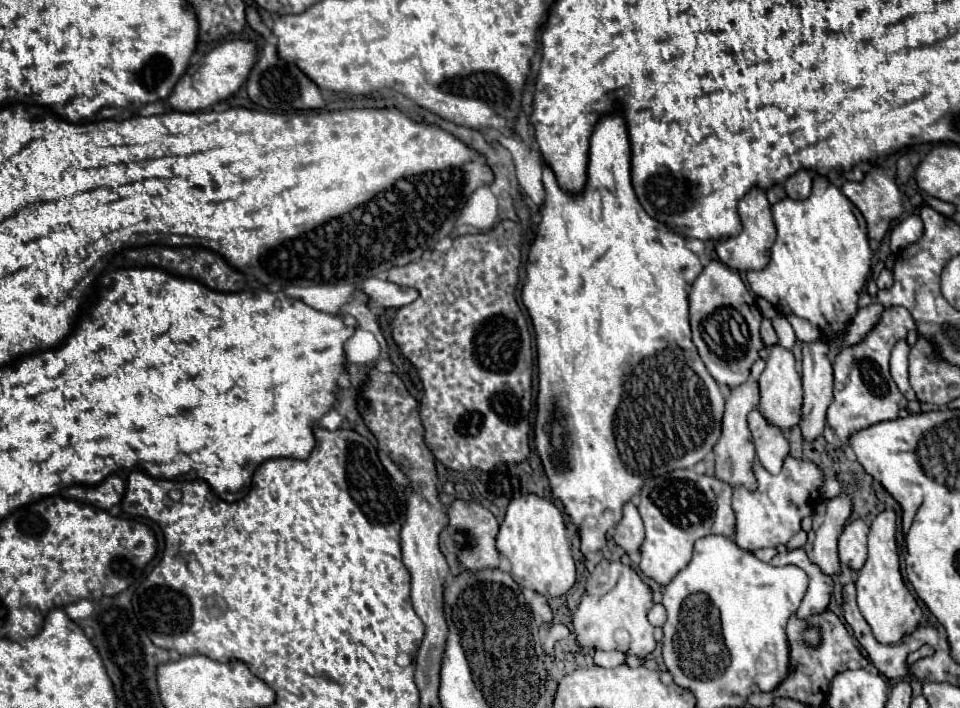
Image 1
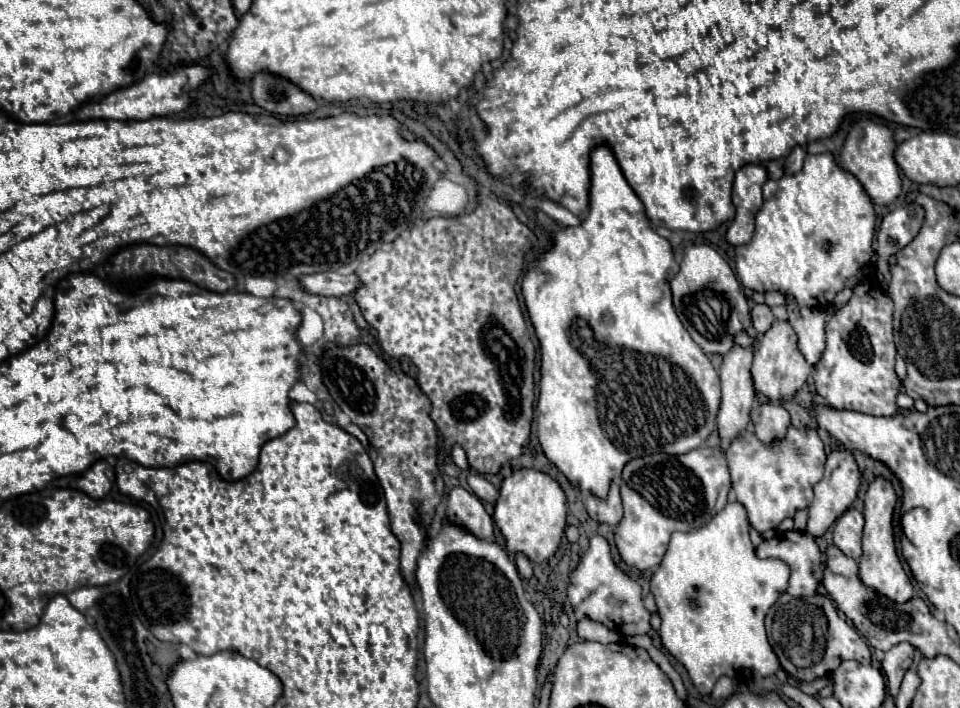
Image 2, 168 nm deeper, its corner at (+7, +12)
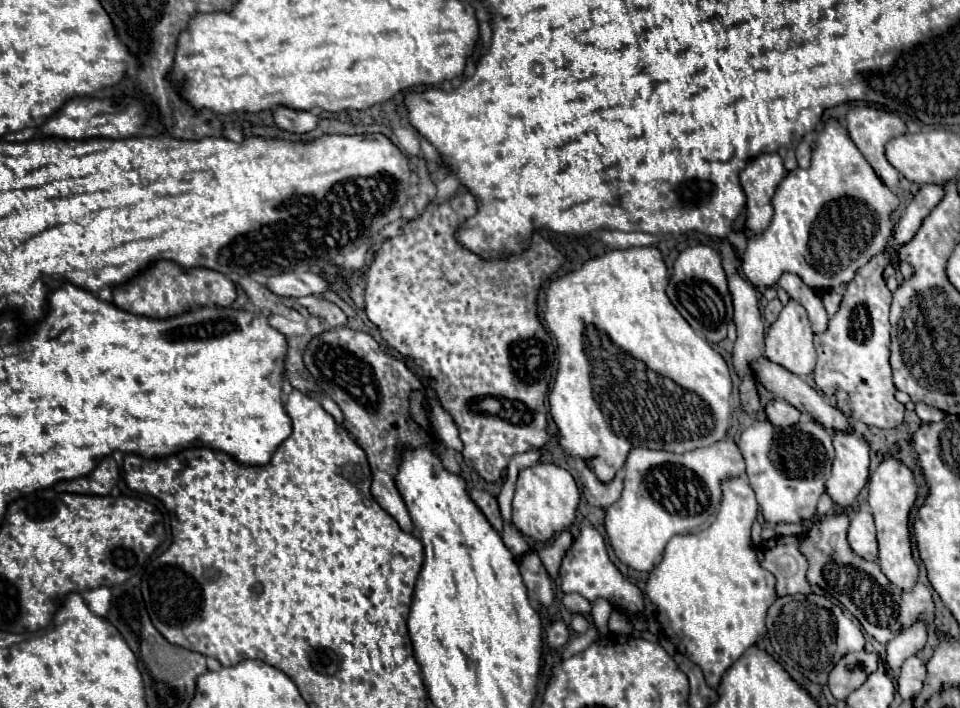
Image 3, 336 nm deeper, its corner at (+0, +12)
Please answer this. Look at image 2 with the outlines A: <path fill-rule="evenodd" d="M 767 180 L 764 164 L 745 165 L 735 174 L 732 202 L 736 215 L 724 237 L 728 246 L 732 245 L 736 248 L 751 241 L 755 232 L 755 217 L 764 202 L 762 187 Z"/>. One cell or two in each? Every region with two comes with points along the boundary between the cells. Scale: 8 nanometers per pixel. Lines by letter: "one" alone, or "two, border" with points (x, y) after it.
A: one

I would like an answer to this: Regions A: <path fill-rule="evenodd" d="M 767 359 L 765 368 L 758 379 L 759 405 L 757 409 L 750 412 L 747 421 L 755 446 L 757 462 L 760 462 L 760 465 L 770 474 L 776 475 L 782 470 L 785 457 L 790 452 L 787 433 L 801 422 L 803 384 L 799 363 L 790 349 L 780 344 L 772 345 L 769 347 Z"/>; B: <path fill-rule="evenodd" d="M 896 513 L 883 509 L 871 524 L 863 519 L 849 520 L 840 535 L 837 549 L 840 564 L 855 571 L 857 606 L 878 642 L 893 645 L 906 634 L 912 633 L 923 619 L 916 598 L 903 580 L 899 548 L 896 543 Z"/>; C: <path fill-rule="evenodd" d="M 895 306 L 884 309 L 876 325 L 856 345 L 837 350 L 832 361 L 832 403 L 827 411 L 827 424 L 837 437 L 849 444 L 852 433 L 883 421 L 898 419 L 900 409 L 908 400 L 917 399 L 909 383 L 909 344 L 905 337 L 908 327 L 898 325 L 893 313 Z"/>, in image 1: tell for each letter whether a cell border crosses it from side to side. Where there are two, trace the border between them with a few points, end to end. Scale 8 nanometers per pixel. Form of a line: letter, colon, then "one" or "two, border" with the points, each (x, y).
A: two, border (757, 409), (766, 419), (778, 426), (786, 434)
B: two, border (869, 524), (866, 536), (866, 559), (858, 573)
C: two, border (904, 340), (900, 339), (892, 348), (889, 356), (888, 370), (897, 389), (907, 400)

